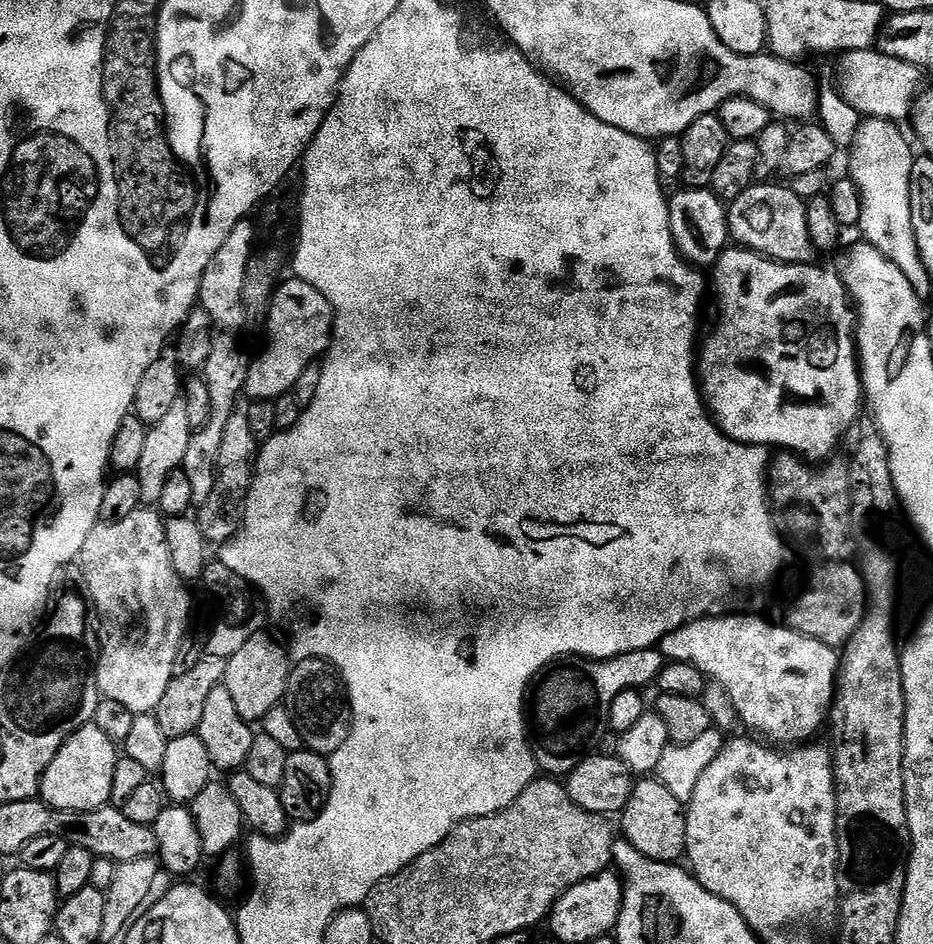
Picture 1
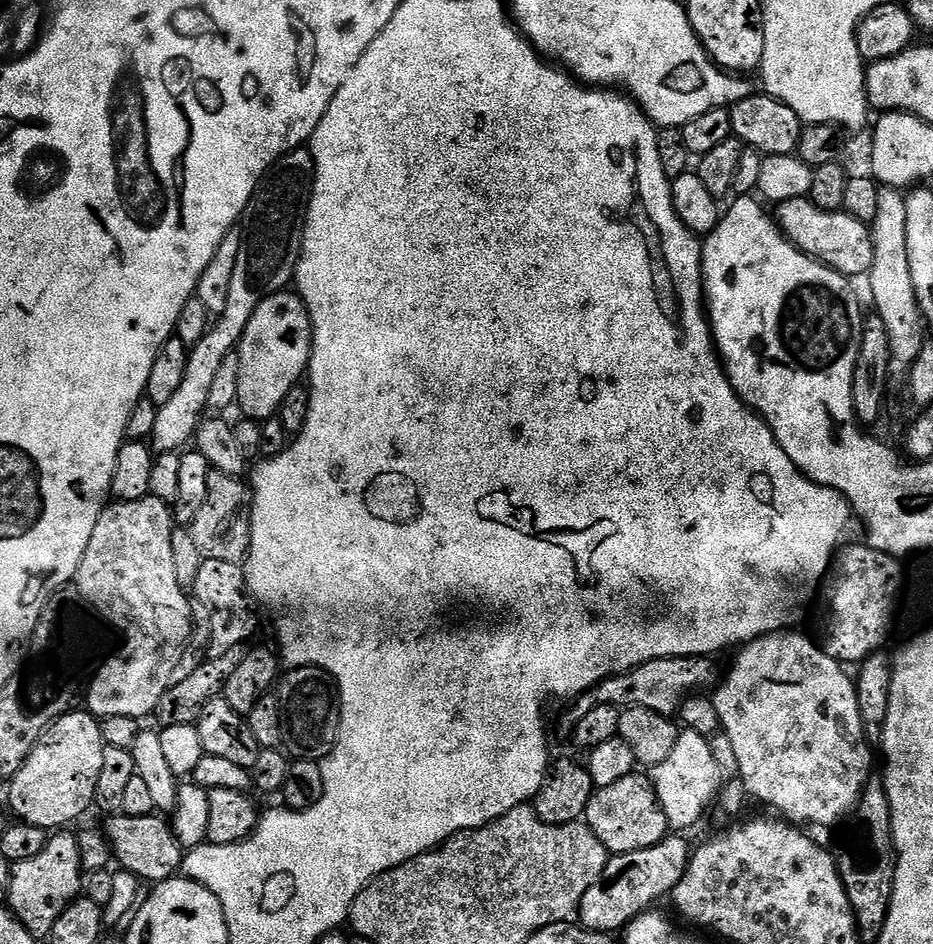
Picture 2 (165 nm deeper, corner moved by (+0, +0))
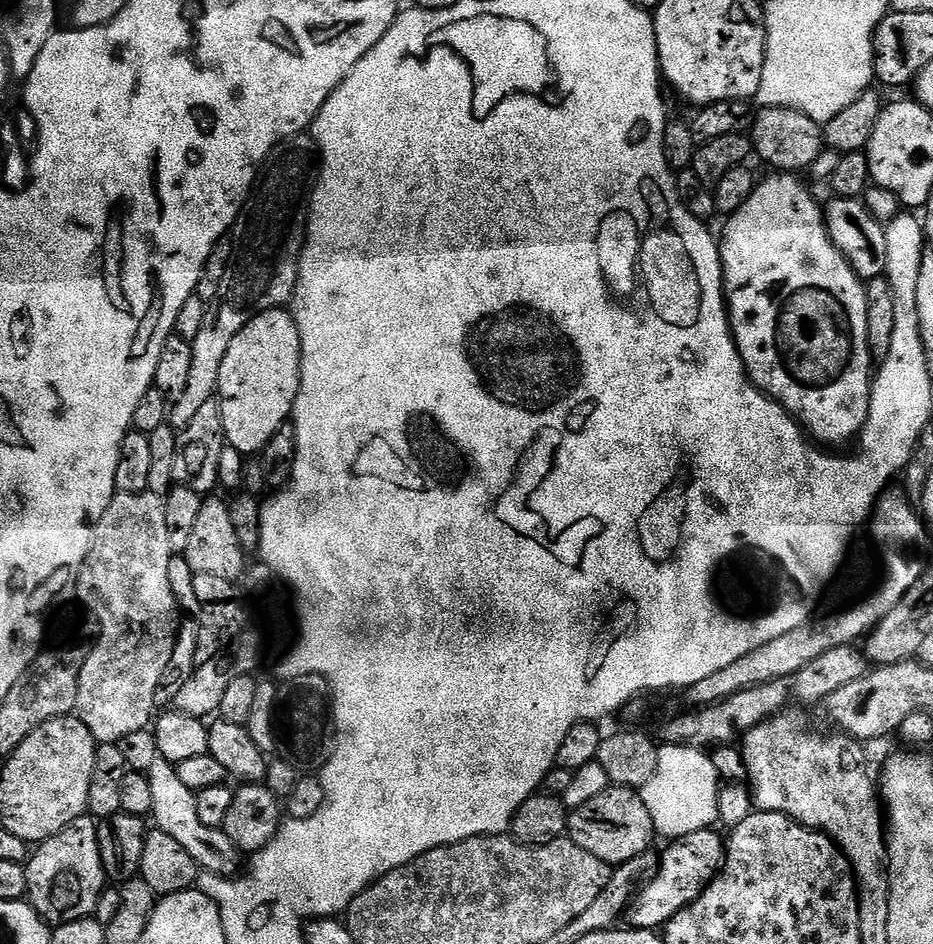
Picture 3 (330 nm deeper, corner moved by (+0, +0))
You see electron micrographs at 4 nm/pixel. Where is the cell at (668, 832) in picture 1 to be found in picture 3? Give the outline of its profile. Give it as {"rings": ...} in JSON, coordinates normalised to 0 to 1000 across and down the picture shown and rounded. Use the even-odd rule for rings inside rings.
{"rings":[[[653,833],[639,845],[632,845],[626,854],[612,857],[609,862],[608,889],[614,890],[624,900],[632,900],[637,909],[654,917],[683,912],[688,903],[704,889],[703,876],[688,850],[685,838],[680,835]]]}

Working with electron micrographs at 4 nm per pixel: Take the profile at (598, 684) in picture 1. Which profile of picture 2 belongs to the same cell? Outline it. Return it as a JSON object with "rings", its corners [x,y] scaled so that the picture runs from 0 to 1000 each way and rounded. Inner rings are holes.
{"rings":[[[719,695],[685,703],[674,712],[652,717],[651,720],[640,725],[635,732],[626,734],[614,745],[617,747],[610,752],[609,758],[611,764],[618,765],[632,755],[635,750],[643,746],[656,746],[669,750],[691,750],[711,758],[723,760],[738,737],[764,728],[763,701],[757,695]]]}

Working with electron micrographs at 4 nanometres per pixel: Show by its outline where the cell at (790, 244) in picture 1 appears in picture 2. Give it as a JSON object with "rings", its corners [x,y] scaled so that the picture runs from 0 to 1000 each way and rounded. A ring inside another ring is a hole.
{"rings":[[[866,208],[844,212],[831,217],[830,232],[837,246],[857,267],[863,267],[871,275],[878,275],[886,284],[910,294],[929,293],[937,282],[937,256],[934,240],[907,224],[886,225],[878,220]]]}

